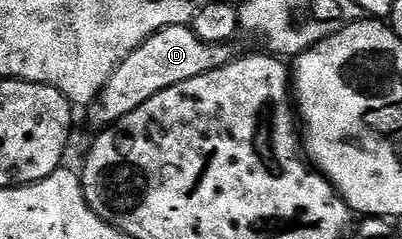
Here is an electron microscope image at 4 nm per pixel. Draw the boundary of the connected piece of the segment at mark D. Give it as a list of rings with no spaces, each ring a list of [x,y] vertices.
[[[184,24],[161,28],[116,66],[112,78],[108,78],[97,101],[89,105],[91,126],[94,130],[109,128],[120,118],[132,114],[136,106],[144,106],[144,102],[160,94],[160,90],[176,86],[176,82],[188,82],[188,78],[196,78],[224,66],[232,58],[230,50],[230,44],[205,44]]]

